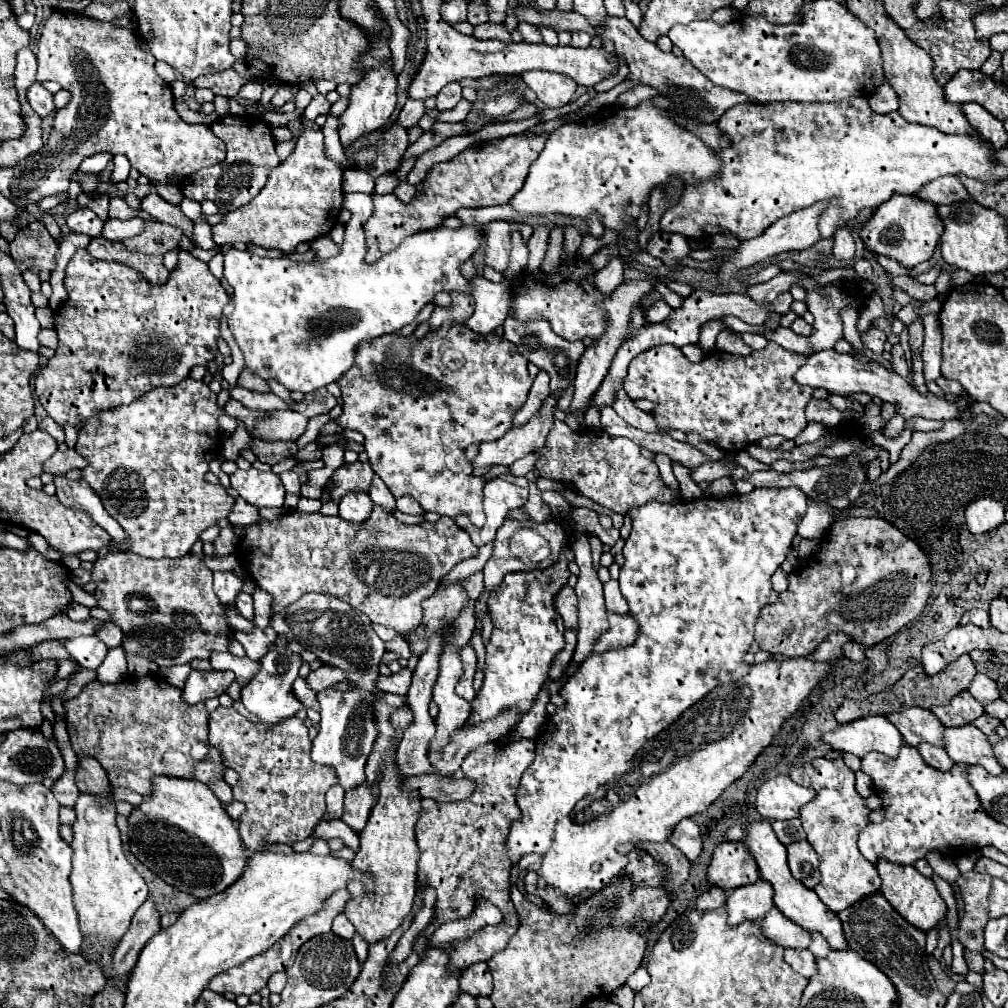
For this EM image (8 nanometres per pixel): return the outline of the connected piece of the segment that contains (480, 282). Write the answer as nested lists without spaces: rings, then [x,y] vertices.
[[[476,277],[472,279],[472,295],[475,299],[474,313],[463,323],[482,335],[494,331],[496,325],[504,323],[508,317],[508,309],[510,309],[510,287],[506,281],[502,283],[494,283],[484,279],[484,277]]]

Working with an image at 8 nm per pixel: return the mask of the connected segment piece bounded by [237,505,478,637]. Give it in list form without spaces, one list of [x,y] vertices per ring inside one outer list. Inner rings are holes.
[[[378,505],[374,507],[370,521],[364,523],[350,523],[342,517],[326,517],[322,513],[302,511],[284,513],[274,521],[260,519],[246,527],[246,533],[238,545],[242,545],[242,548],[238,547],[237,555],[239,560],[246,562],[248,575],[260,589],[274,597],[274,611],[284,609],[306,593],[324,593],[346,601],[354,609],[368,615],[372,623],[392,627],[402,637],[406,637],[414,627],[420,625],[422,601],[436,591],[440,579],[456,563],[476,557],[478,553],[478,547],[472,543],[470,535],[460,529],[450,517],[440,517],[436,523],[422,521],[416,525],[404,525],[392,513],[386,513]]]

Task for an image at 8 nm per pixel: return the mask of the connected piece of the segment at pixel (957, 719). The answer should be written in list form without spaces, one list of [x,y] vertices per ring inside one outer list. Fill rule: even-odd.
[[[964,691],[954,697],[948,705],[934,707],[932,711],[946,727],[962,727],[976,721],[984,713],[984,707],[968,691]]]

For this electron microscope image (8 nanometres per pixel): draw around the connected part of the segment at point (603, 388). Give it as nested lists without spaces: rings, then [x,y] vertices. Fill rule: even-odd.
[[[704,289],[694,291],[690,297],[684,299],[684,303],[682,303],[680,309],[674,309],[674,311],[670,313],[670,317],[668,317],[666,321],[656,323],[656,325],[648,323],[648,325],[640,327],[638,331],[632,333],[630,339],[626,339],[626,341],[620,345],[620,349],[618,349],[618,353],[616,353],[616,357],[614,357],[614,361],[612,361],[612,365],[610,365],[610,369],[608,369],[608,375],[604,377],[602,385],[598,387],[598,391],[594,393],[594,397],[590,399],[590,403],[586,405],[586,409],[588,409],[588,407],[598,407],[598,405],[614,405],[616,393],[618,393],[618,389],[622,389],[628,363],[630,363],[636,355],[644,353],[646,349],[656,347],[656,345],[666,345],[666,343],[670,343],[670,345],[674,345],[674,347],[684,347],[684,345],[690,345],[690,343],[694,345],[694,343],[698,343],[698,333],[700,333],[702,323],[706,323],[706,321],[710,321],[710,319],[726,317],[726,315],[734,315],[734,317],[738,317],[738,319],[750,323],[750,325],[762,325],[762,323],[766,321],[768,313],[772,313],[772,311],[778,311],[780,315],[788,313],[792,301],[794,301],[792,295],[780,293],[778,299],[776,299],[774,303],[770,303],[770,305],[758,305],[758,303],[754,303],[748,295],[740,295],[740,293],[716,295],[716,293],[710,293],[710,291],[704,291]]]

